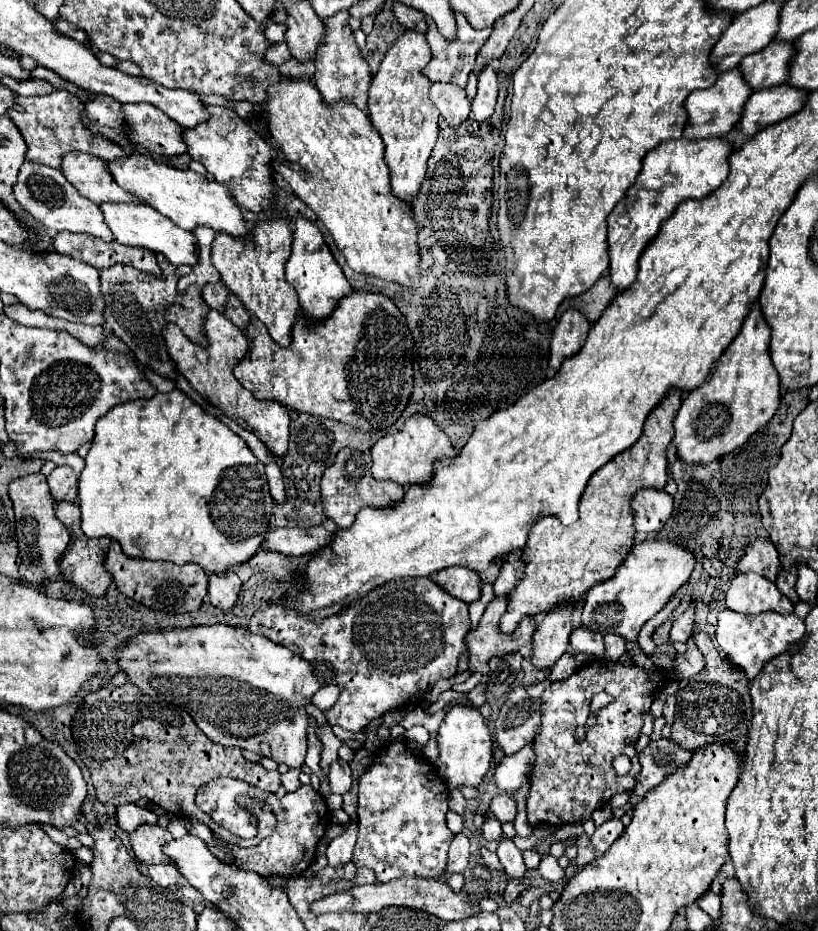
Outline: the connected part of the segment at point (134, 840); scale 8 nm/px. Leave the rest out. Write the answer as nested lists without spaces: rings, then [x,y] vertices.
[[[139,825],[135,831],[129,833],[129,843],[133,855],[139,863],[167,863],[167,855],[161,851],[161,845],[171,841],[171,833],[159,825]]]

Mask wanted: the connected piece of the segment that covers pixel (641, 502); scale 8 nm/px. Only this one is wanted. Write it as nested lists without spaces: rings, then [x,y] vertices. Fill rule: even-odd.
[[[645,489],[633,497],[631,507],[635,511],[635,529],[641,533],[655,533],[661,531],[673,513],[673,497],[665,491]]]

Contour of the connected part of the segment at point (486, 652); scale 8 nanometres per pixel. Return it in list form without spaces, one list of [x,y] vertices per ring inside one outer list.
[[[495,597],[495,599],[487,605],[483,617],[479,619],[479,625],[477,625],[473,631],[469,631],[467,637],[465,637],[467,655],[469,655],[469,667],[467,667],[467,671],[469,671],[469,673],[481,673],[481,675],[485,677],[485,679],[481,679],[481,683],[479,683],[475,689],[471,689],[471,691],[467,693],[469,705],[473,705],[473,707],[481,707],[481,705],[485,703],[483,687],[485,687],[485,681],[487,681],[487,671],[489,671],[489,665],[487,665],[487,663],[489,663],[489,659],[491,659],[491,657],[503,657],[503,655],[509,655],[509,653],[519,651],[521,647],[525,647],[525,645],[531,643],[531,637],[533,637],[533,633],[535,633],[535,621],[523,621],[523,625],[519,627],[519,631],[515,631],[515,633],[511,633],[511,635],[499,633],[497,625],[499,625],[499,617],[501,617],[503,611],[505,611],[505,601],[507,601],[507,597]]]

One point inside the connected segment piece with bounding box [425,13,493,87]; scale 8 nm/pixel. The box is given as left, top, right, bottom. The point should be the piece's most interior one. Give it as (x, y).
(452, 62)

